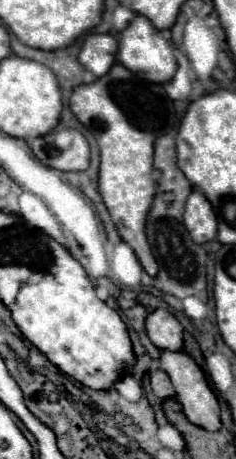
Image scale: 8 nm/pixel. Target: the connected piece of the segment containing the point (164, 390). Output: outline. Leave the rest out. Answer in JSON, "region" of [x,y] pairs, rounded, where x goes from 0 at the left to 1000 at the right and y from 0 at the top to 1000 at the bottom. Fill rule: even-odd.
{"region":[[[682,804],[665,808],[640,808],[640,843],[657,852],[657,861],[674,869],[725,869],[742,865],[742,847],[733,847],[733,834],[716,830],[716,817]]]}

